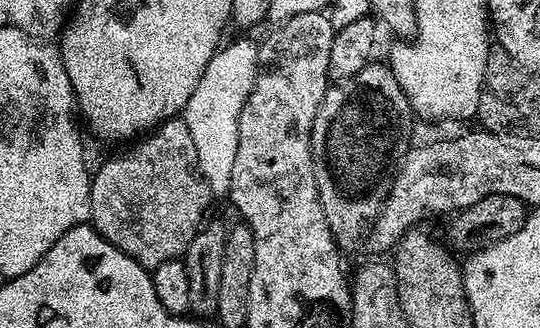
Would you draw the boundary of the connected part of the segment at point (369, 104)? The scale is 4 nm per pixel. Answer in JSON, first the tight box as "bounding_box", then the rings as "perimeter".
{"bounding_box":[311,61,415,252],"perimeter":[[[384,61],[368,62],[355,76],[330,85],[326,90],[311,132],[311,152],[319,188],[319,204],[323,204],[323,216],[331,228],[338,250],[348,252],[360,242],[362,245],[398,177],[401,159],[405,151],[410,149],[409,133],[413,130],[413,124],[415,117],[407,96],[399,86],[399,81],[395,80],[392,68]]]}

